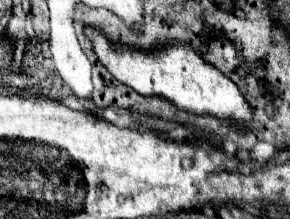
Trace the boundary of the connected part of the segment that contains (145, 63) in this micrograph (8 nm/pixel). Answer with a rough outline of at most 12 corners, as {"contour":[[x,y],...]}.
{"contour":[[86,28],[98,60],[142,96],[194,114],[252,110],[238,86],[188,44],[116,46]]}

